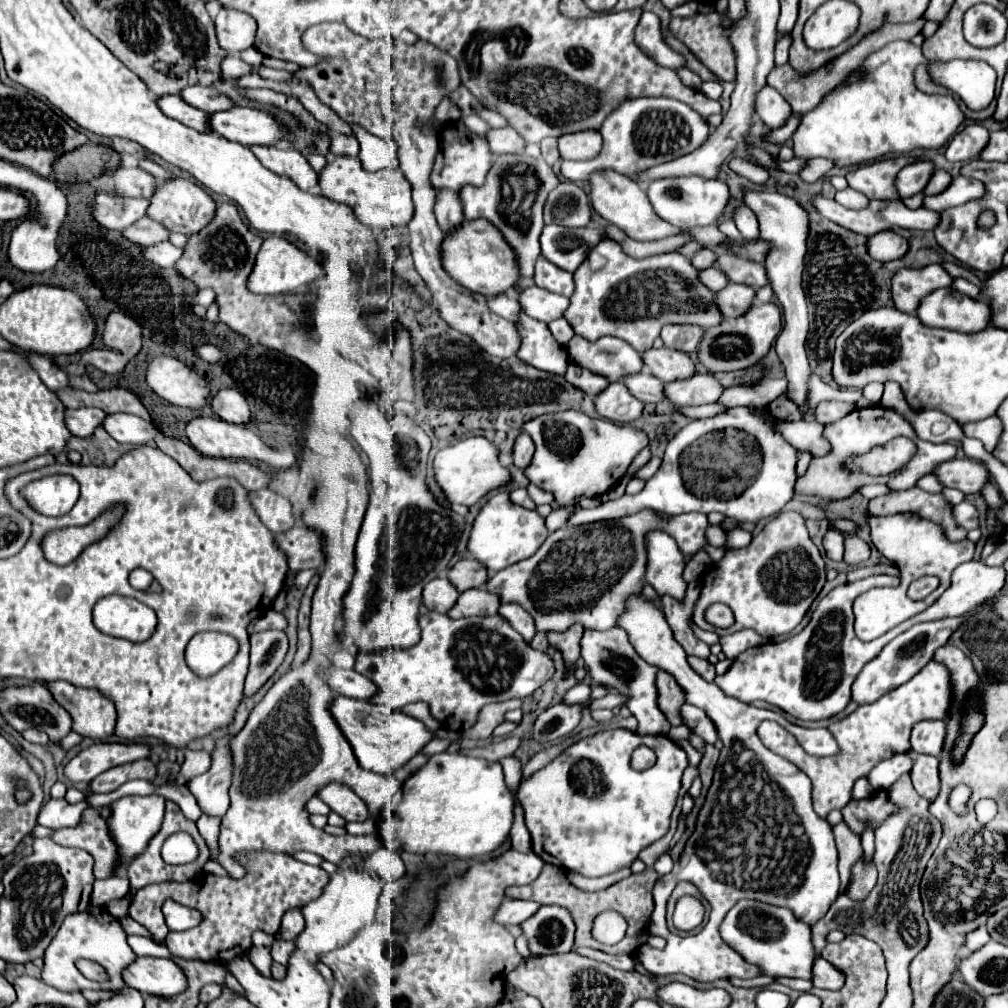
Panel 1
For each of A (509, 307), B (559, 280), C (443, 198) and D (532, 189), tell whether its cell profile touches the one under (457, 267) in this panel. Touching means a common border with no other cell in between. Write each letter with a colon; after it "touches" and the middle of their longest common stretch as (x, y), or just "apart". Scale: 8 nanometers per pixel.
A: touches (499, 293)
B: apart
C: touches (454, 227)
D: touches (487, 219)

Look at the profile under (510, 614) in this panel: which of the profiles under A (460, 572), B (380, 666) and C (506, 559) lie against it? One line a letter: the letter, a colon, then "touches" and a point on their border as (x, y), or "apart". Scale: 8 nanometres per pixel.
A: apart
B: touches (513, 627)
C: apart

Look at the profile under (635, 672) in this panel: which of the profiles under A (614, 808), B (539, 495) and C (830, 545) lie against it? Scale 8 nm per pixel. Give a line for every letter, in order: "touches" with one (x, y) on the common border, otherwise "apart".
A: touches (652, 734)
B: apart
C: apart

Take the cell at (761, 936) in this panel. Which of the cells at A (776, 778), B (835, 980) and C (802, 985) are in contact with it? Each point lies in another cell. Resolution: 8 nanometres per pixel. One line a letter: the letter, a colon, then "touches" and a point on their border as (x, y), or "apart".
A: touches (765, 903)
B: touches (812, 967)
C: touches (793, 977)

